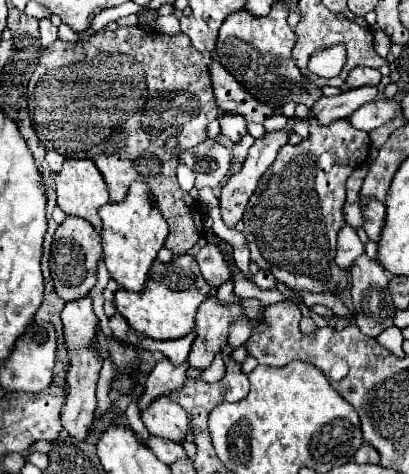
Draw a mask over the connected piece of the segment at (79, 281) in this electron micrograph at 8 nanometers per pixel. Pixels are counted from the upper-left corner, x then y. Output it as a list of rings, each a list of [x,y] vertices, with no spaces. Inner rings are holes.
[[[66,216],[66,220],[58,226],[54,234],[52,256],[50,256],[50,272],[54,280],[54,290],[62,300],[70,302],[70,300],[88,296],[88,290],[96,284],[96,262],[100,254],[102,254],[100,234],[90,226],[90,222],[76,216]]]

